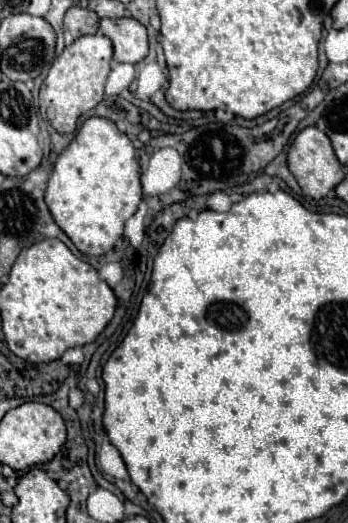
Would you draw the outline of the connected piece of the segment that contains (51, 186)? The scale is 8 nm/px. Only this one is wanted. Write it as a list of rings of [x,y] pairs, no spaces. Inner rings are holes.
[[[87,118],[73,142],[59,154],[45,190],[45,202],[57,226],[85,256],[109,252],[123,236],[125,222],[141,202],[139,162],[127,134],[107,118]]]

